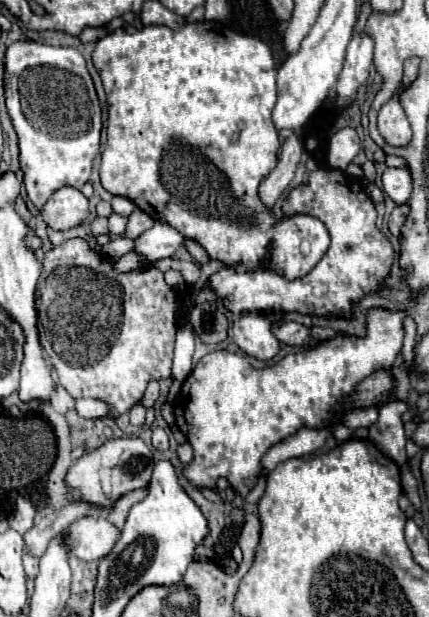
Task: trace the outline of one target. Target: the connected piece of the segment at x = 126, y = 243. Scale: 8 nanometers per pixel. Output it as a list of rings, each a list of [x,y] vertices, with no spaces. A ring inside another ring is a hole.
[[[118,236],[118,238],[110,240],[106,246],[102,246],[102,256],[116,262],[120,256],[128,254],[132,250],[132,246],[134,246],[134,240],[126,238],[126,236]]]

